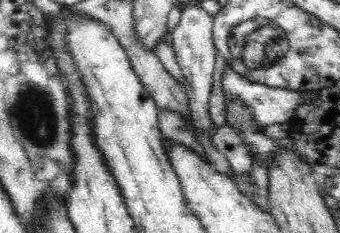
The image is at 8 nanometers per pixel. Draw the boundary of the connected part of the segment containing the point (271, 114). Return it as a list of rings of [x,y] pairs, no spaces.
[[[229,65],[221,82],[225,97],[232,100],[238,98],[242,104],[246,104],[253,112],[253,121],[260,127],[291,123],[304,95],[301,91],[252,83],[238,75]]]

